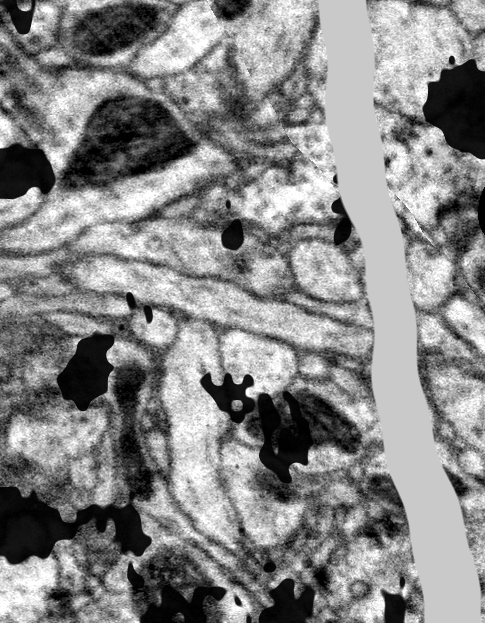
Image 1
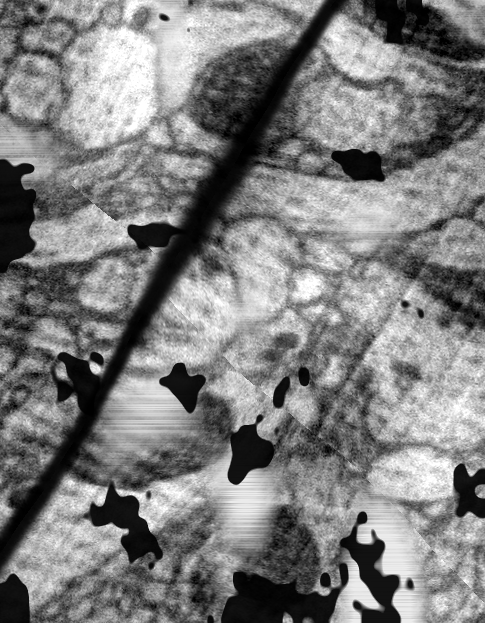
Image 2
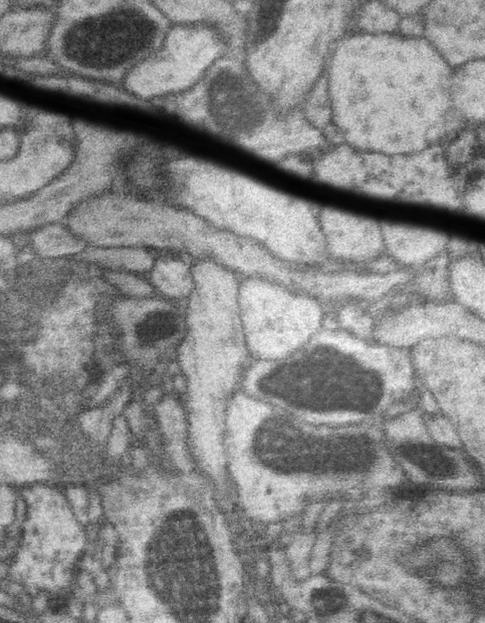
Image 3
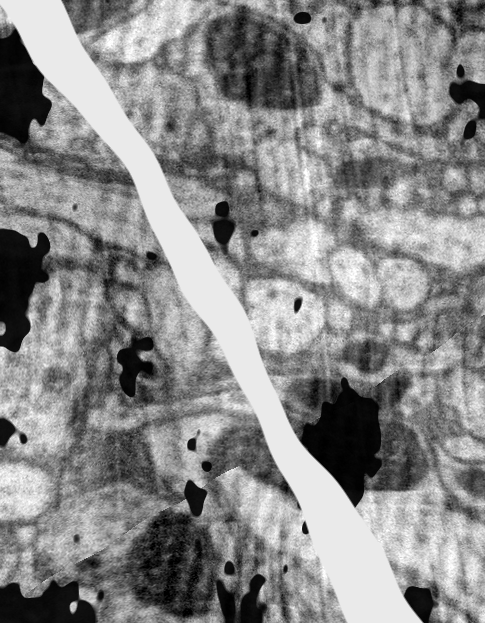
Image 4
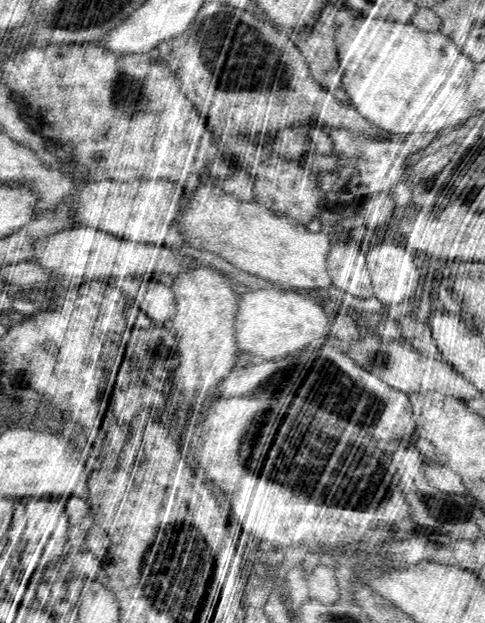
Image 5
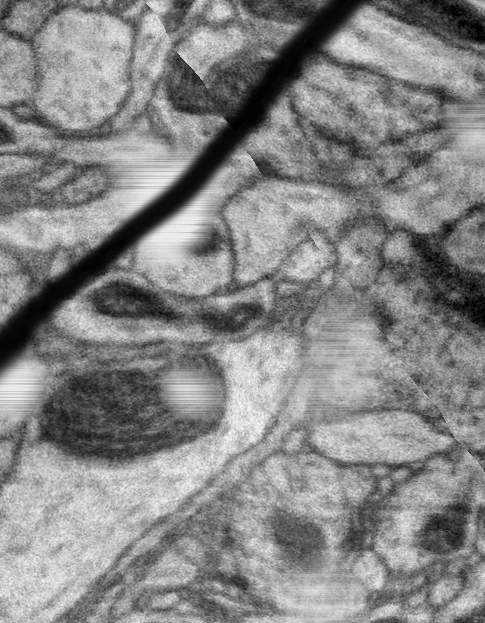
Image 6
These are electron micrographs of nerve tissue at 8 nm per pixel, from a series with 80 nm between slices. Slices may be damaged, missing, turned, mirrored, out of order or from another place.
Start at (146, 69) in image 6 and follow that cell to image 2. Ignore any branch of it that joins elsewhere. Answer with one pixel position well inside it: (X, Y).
(202, 32)

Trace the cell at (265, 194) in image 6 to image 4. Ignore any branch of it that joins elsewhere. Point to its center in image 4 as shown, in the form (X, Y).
(176, 306)

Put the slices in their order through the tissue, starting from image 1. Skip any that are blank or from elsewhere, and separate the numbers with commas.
1, 3, 5, 4, 2, 6

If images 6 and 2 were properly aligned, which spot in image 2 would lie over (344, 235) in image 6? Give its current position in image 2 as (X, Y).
(317, 222)

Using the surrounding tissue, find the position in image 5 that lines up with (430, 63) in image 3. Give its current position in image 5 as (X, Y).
(452, 62)

